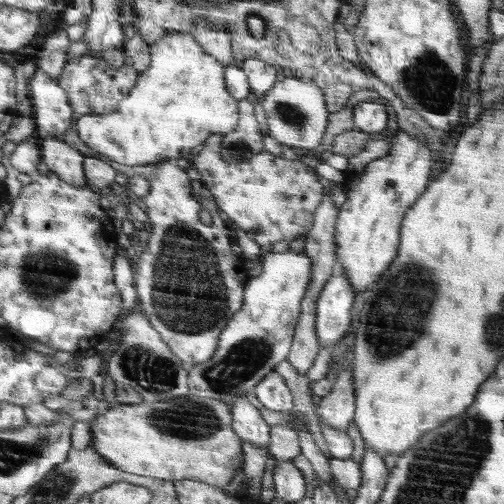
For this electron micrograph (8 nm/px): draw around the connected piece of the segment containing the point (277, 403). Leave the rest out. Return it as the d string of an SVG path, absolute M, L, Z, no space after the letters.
M275 370L268 373L258 385L254 387L252 393L262 404L276 412L290 412L292 407L292 393L282 377Z

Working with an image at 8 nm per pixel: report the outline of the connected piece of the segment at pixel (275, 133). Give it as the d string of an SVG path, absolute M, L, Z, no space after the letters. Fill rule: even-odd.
M295 76L286 77L282 81L277 80L276 84L260 98L270 128L268 132L270 137L297 150L311 152L320 150L328 127L330 110L323 90L316 86L316 83L304 82Z

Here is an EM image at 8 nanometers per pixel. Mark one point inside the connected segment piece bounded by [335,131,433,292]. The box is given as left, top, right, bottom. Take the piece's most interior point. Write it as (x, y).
(367, 235)

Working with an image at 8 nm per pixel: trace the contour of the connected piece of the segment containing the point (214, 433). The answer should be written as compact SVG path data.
M191 394L156 404L120 404L110 407L105 415L95 417L92 421L92 433L91 446L99 450L118 470L130 474L174 482L191 479L224 488L232 484L235 473L243 471L242 440L235 433L232 407L217 398L200 398Z

